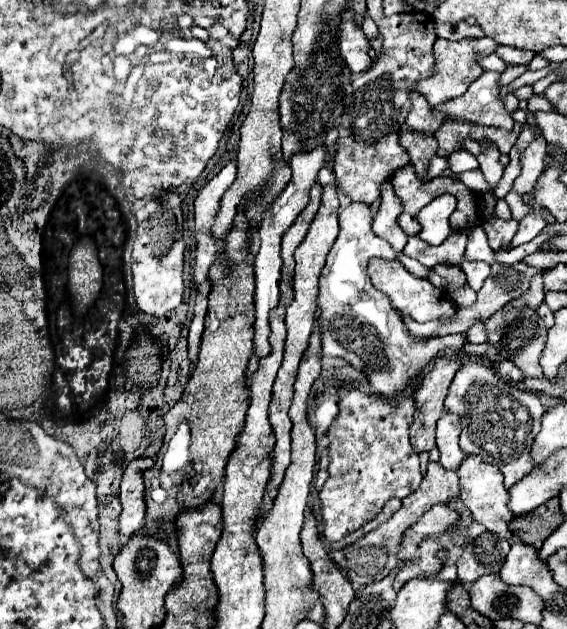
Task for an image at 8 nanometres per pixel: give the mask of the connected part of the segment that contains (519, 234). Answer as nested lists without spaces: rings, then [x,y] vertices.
[[[532,205],[532,213],[528,213],[528,215],[520,221],[520,227],[518,227],[514,239],[510,241],[510,247],[518,247],[518,245],[522,245],[522,243],[532,241],[532,239],[546,227],[544,217],[540,215],[542,209],[544,209],[542,205]]]

